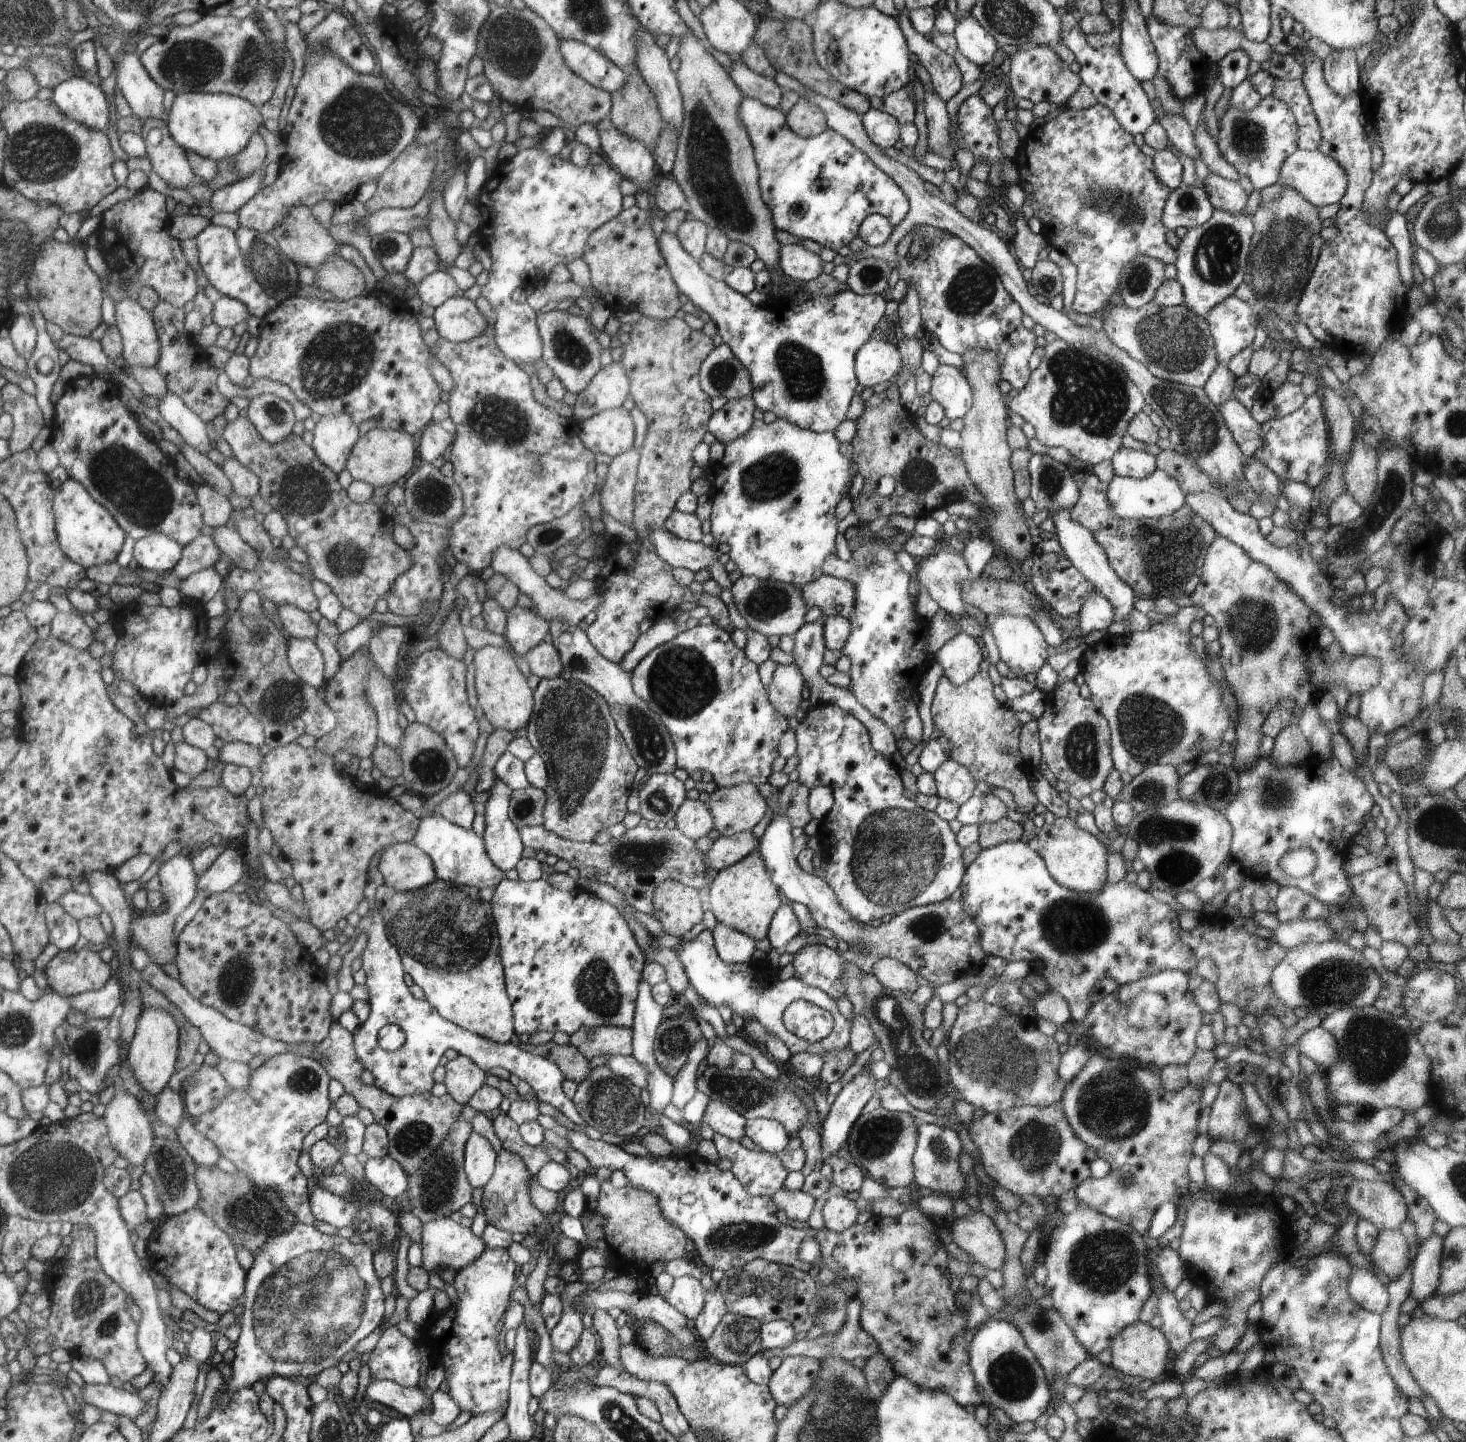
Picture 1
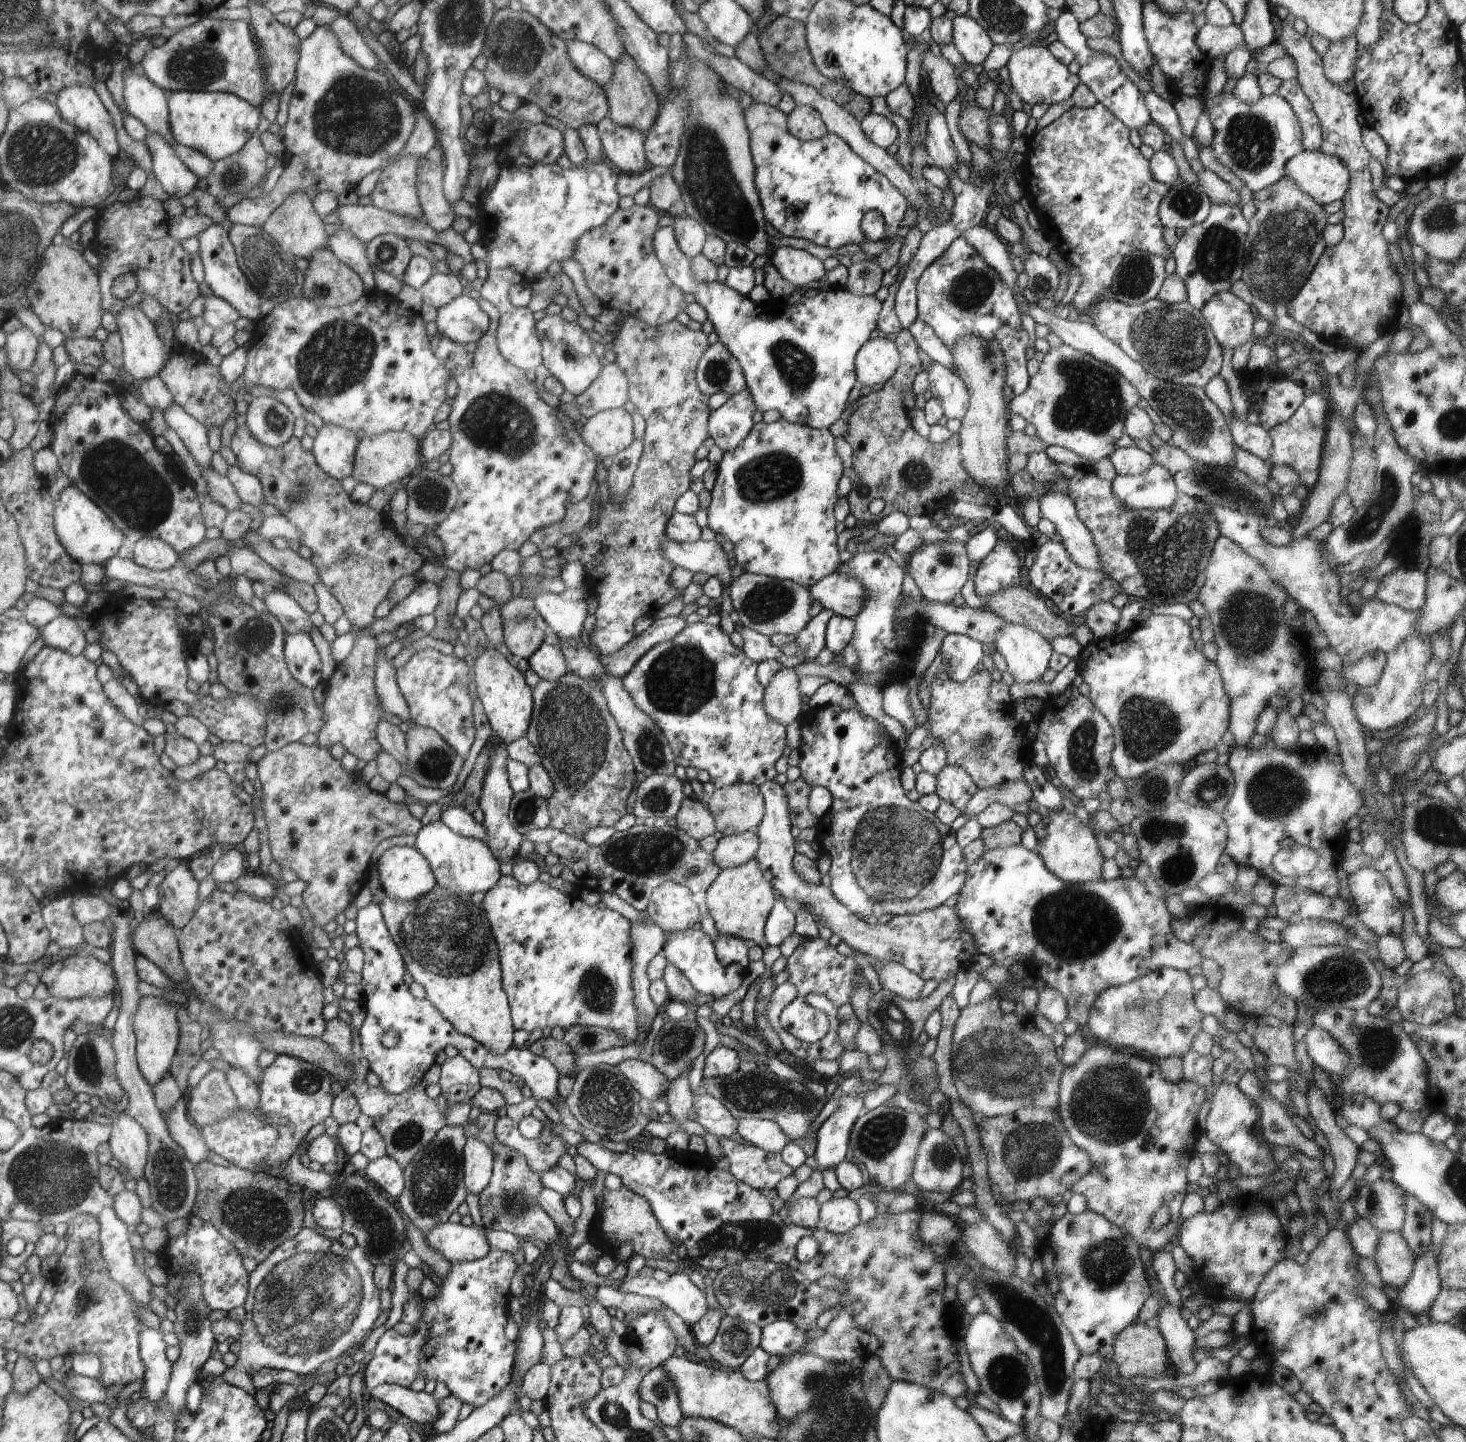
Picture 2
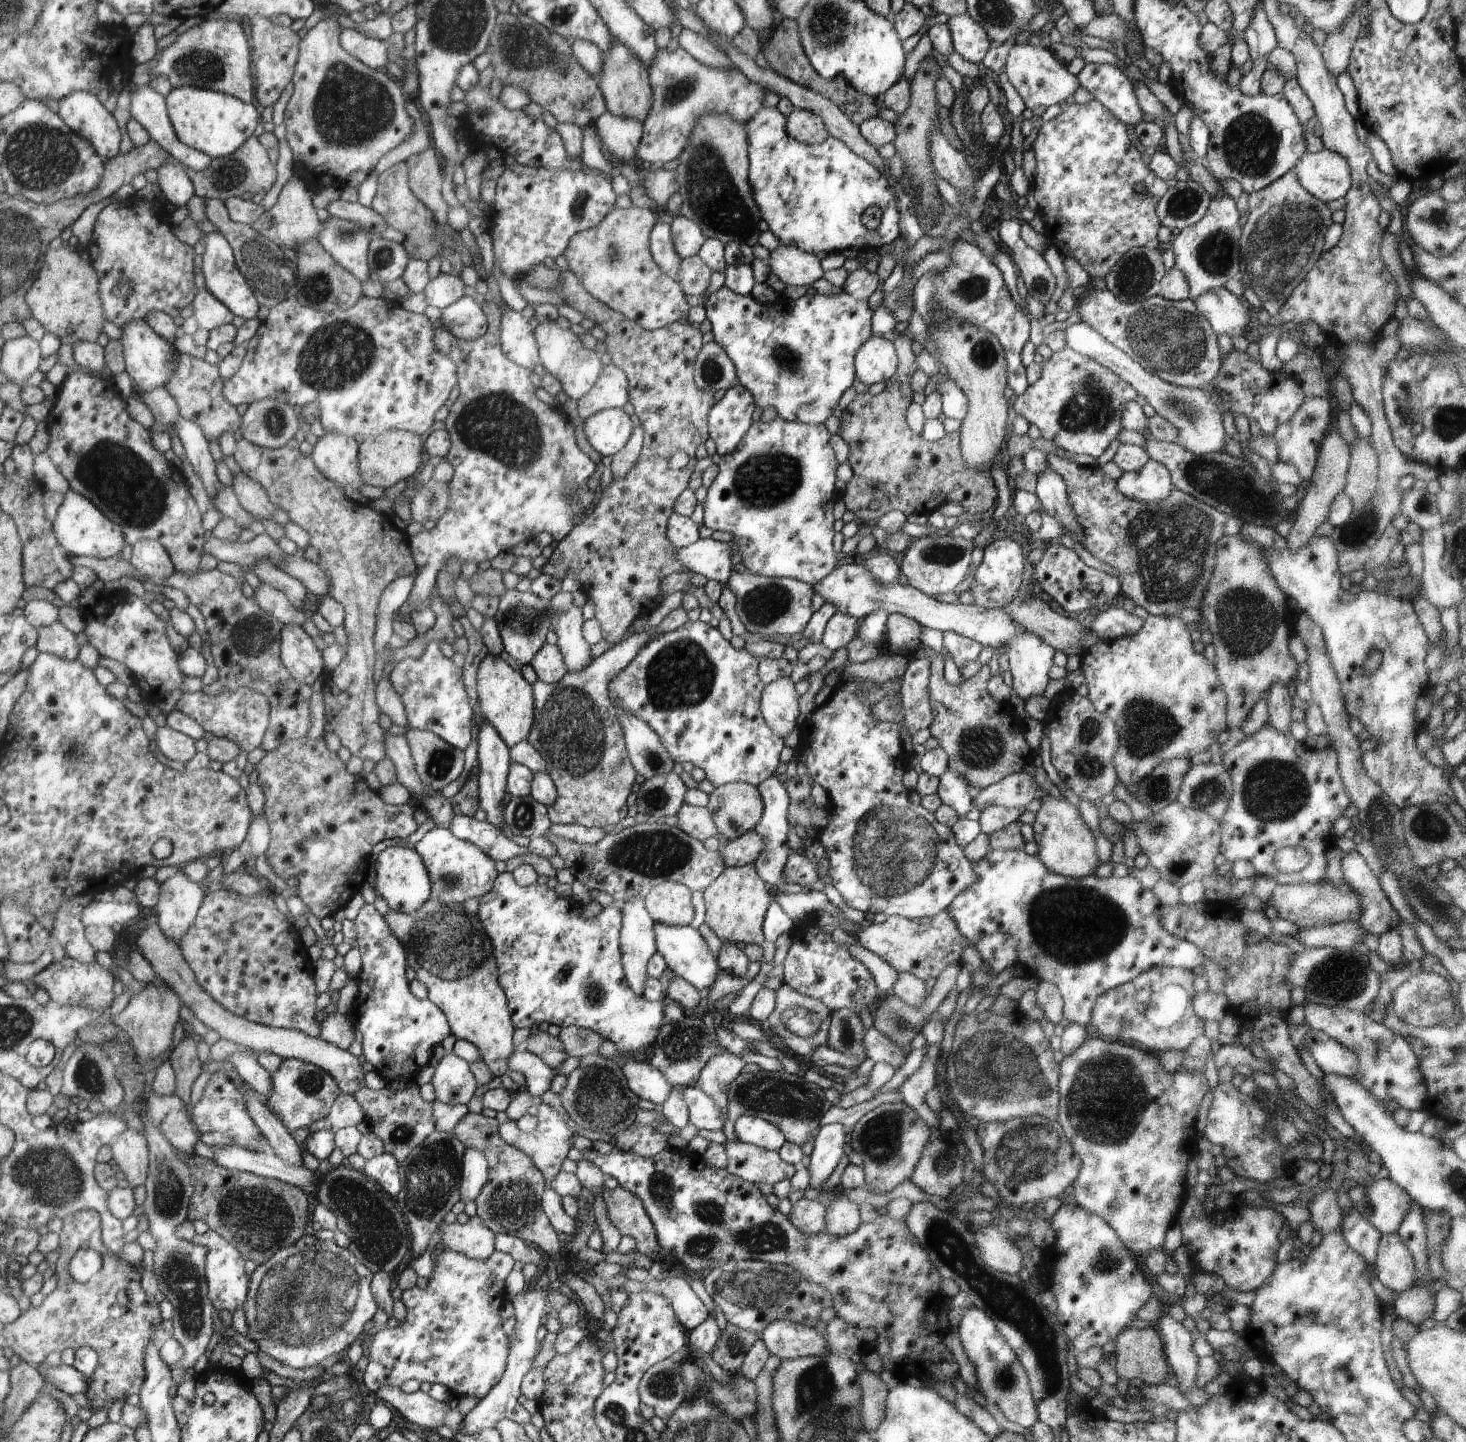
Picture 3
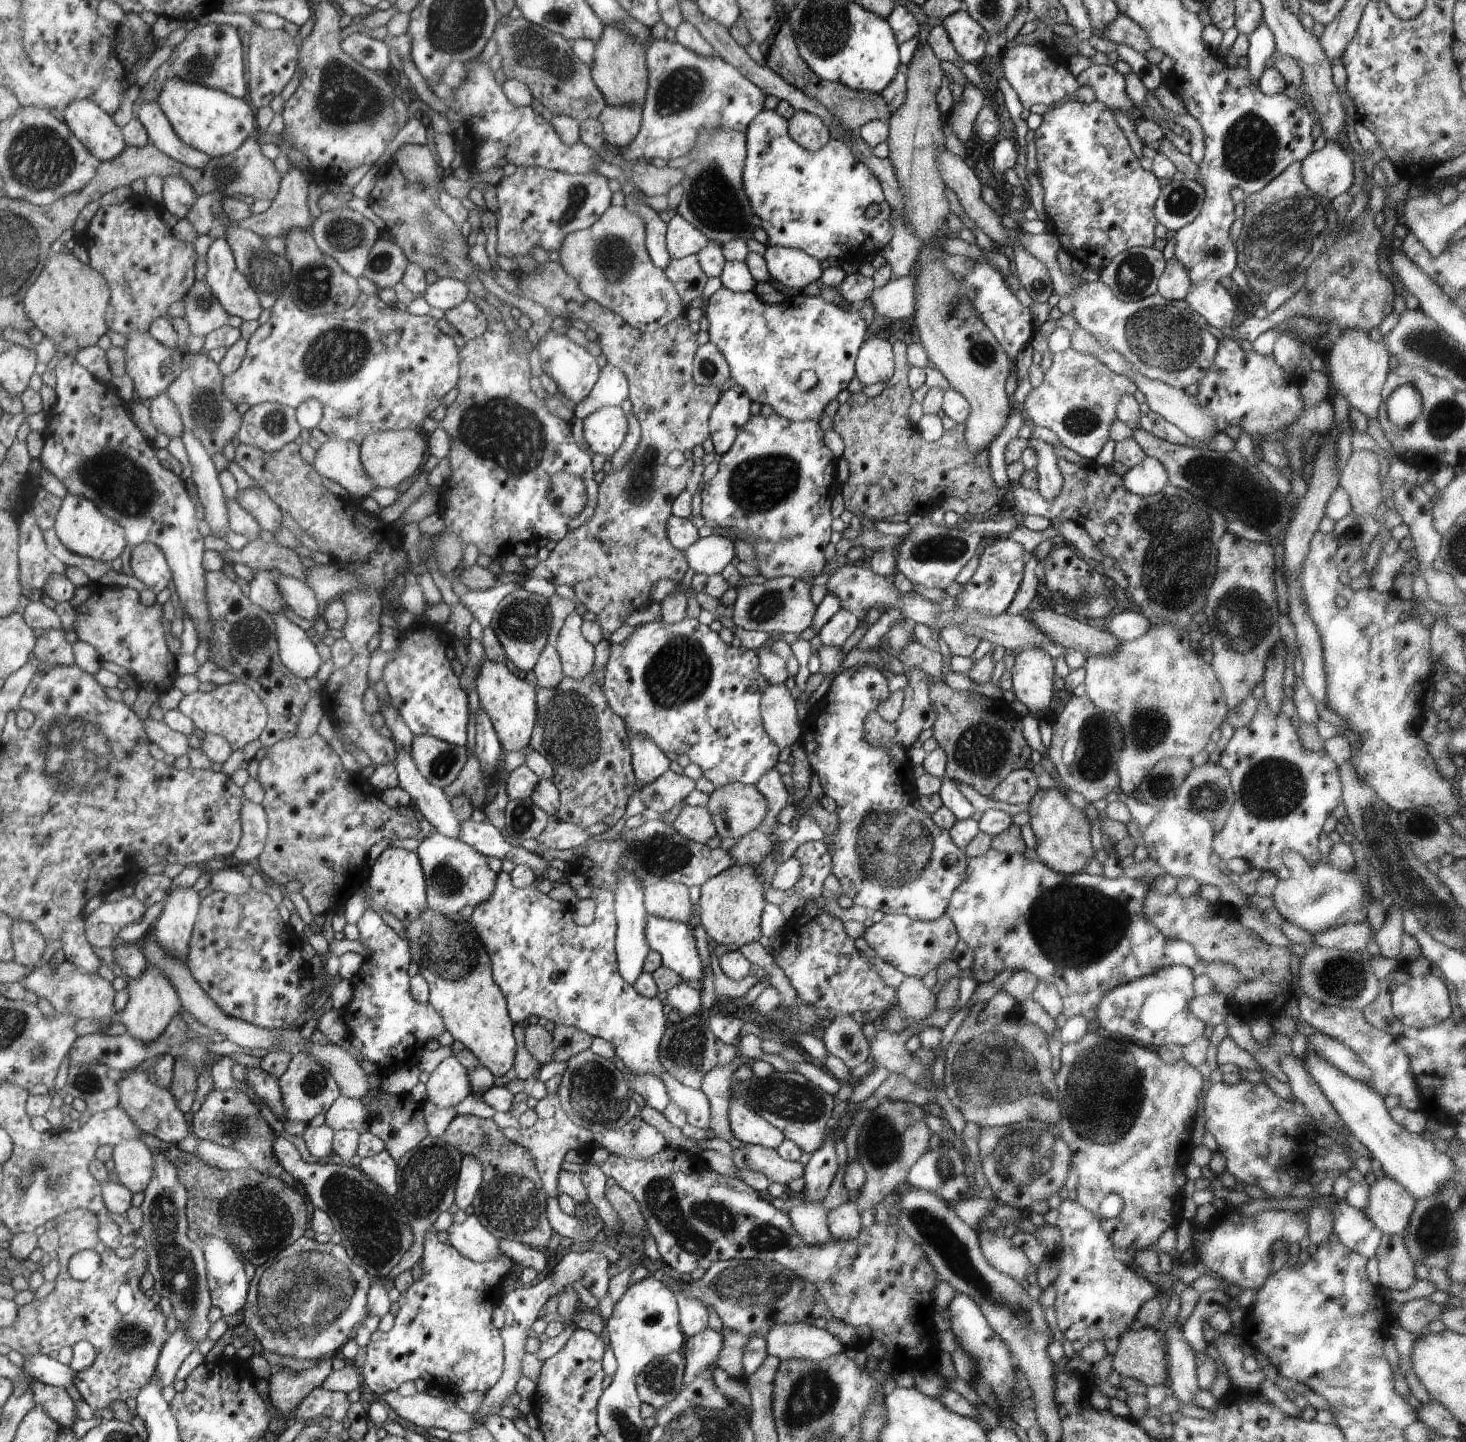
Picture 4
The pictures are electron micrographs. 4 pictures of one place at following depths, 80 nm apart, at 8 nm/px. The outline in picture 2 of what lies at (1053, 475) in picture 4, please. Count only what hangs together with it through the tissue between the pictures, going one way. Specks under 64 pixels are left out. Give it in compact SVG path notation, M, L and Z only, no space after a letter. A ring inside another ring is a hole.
M1050 486L1048 492L1036 500L1041 518L1048 519L1056 526L1056 532L1061 536L1070 558L1084 570L1104 572L1092 534L1076 515L1075 503L1070 494L1064 494L1056 486Z

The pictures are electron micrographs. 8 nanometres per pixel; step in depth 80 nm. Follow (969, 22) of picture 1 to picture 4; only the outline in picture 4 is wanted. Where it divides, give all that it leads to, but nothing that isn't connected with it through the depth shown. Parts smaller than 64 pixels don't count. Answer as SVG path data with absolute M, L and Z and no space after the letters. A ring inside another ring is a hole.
M964 9L942 19L941 25L946 29L950 42L963 60L981 66L989 39L986 30Z

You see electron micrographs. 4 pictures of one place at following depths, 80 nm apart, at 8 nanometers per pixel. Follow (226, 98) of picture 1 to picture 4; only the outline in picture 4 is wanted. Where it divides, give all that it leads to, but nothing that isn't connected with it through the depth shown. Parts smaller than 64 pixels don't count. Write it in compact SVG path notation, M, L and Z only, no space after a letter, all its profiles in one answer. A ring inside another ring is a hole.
M173 78L167 79L159 89L157 103L165 112L173 131L184 144L205 152L210 158L220 158L239 149L256 128L250 104L216 87Z

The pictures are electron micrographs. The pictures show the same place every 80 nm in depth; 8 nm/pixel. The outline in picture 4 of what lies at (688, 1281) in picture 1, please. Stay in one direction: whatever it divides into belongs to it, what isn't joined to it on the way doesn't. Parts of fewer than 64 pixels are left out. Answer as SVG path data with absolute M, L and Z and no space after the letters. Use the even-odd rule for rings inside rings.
M675 1278L671 1280L671 1286L677 1298L679 1308L679 1325L685 1338L693 1337L708 1327L708 1308L699 1300L687 1297L681 1291L686 1279Z

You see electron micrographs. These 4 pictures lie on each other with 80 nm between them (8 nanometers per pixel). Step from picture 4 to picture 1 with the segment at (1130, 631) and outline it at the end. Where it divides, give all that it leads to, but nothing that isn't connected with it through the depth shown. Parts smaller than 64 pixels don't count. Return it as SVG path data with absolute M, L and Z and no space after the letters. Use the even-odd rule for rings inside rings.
M1093 593L1085 600L1084 606L1080 609L1079 627L1086 634L1090 632L1098 632L1098 630L1107 630L1107 628L1115 622L1114 607L1109 600L1098 593Z

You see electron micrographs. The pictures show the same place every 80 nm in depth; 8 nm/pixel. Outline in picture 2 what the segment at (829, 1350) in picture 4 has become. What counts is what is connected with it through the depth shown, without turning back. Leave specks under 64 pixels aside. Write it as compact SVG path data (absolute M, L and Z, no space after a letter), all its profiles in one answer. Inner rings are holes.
M776 1320L761 1329L760 1348L766 1350L769 1356L784 1359L792 1354L802 1353L806 1340L805 1332L790 1320Z

